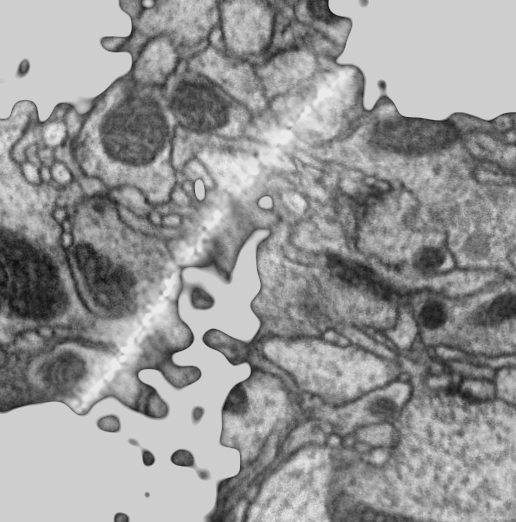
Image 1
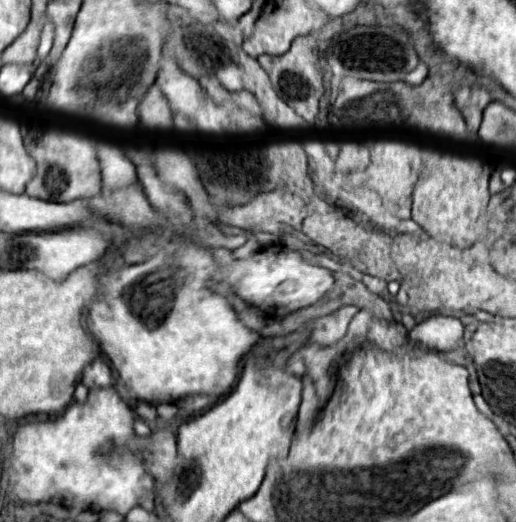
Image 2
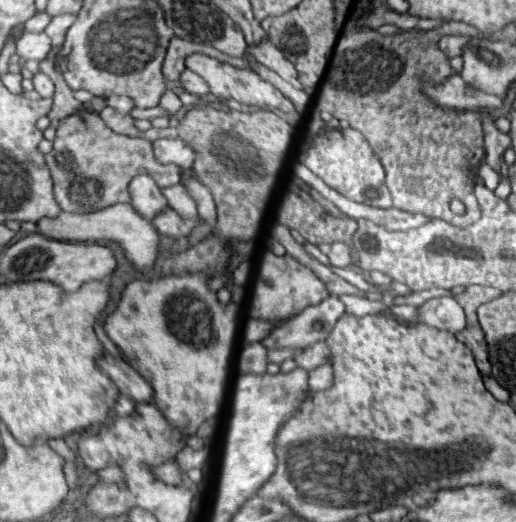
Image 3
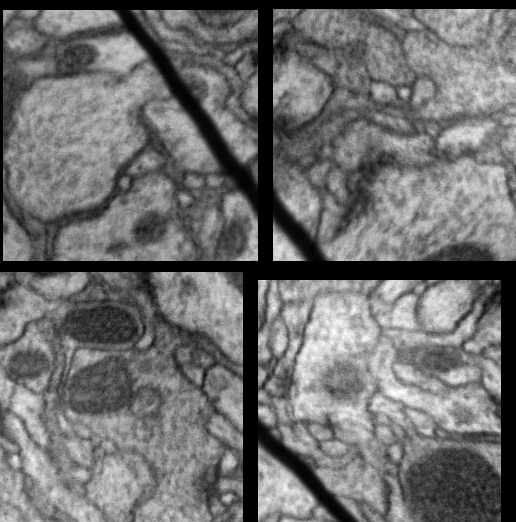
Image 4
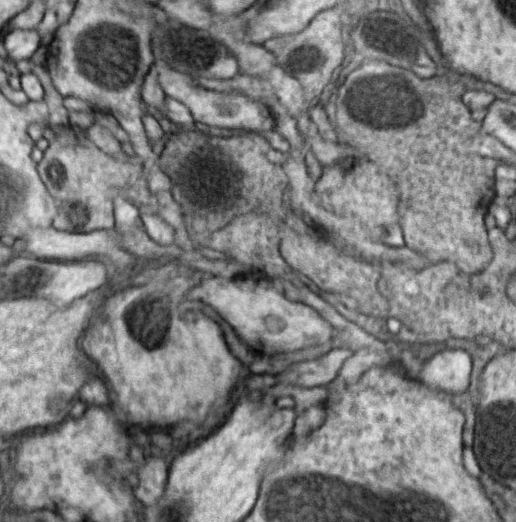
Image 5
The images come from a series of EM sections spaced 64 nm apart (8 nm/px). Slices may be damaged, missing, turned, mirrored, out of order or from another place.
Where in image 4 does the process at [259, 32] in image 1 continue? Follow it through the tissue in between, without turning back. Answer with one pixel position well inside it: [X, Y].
[442, 307]

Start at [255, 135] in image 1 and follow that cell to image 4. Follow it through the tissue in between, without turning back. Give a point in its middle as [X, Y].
[30, 405]

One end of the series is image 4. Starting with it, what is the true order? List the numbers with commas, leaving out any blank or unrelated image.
4, 2, 5, 3, 1

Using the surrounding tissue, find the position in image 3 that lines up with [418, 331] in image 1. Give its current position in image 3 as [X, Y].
[354, 255]

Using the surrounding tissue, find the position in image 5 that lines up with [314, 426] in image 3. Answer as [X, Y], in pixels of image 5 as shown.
[289, 463]

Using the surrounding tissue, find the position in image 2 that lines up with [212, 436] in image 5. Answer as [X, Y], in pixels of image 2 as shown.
[217, 404]

